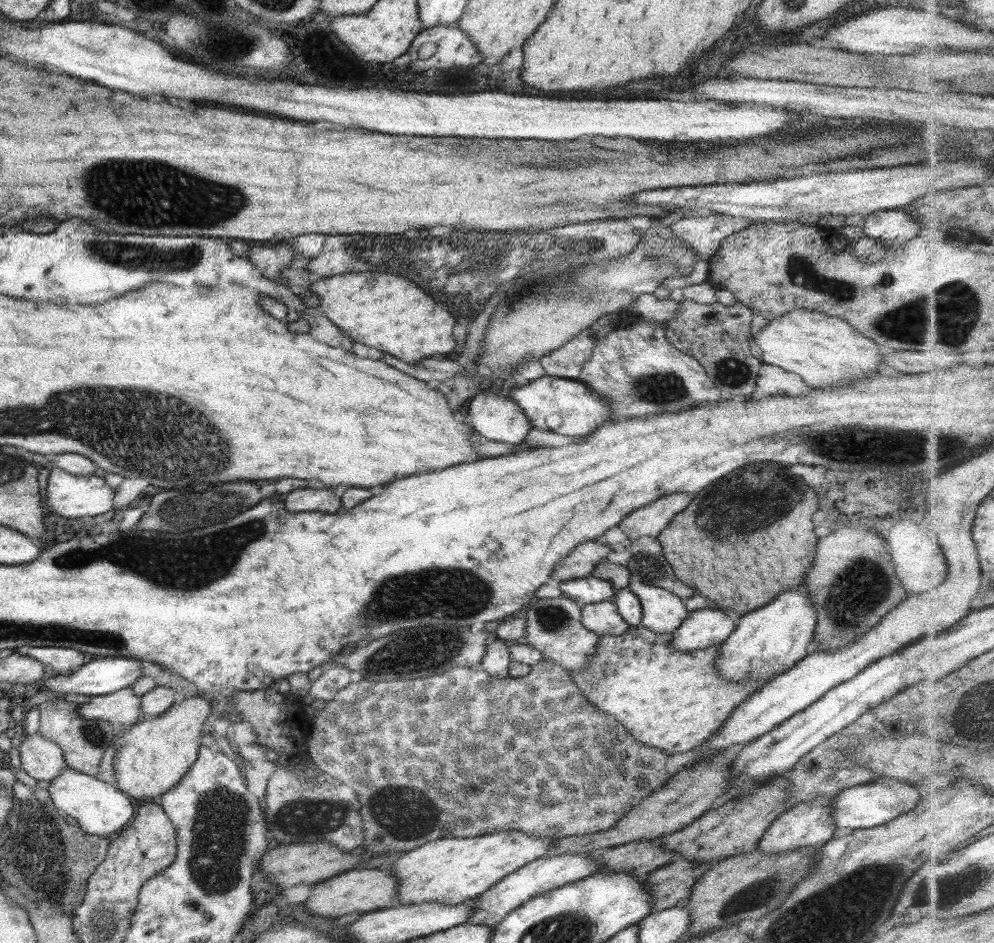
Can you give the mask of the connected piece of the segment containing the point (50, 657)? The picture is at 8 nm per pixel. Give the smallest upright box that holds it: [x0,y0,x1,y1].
[26,647,89,676]

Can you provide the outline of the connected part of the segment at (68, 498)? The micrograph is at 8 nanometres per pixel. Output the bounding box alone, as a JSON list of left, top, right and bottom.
[46,467,115,522]

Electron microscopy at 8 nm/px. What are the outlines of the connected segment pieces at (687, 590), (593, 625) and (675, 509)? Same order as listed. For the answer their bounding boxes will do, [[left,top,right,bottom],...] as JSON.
[[626,551,693,600],[580,601,629,636],[618,493,694,541]]

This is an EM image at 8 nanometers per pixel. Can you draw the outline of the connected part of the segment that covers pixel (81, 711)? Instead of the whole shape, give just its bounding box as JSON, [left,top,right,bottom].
[77,686,141,724]

